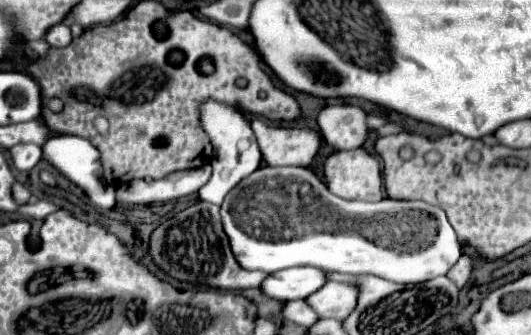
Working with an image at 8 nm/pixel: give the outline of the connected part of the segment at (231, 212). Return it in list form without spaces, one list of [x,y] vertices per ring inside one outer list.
[[[264,165],[256,169],[226,195],[220,213],[236,261],[244,269],[260,269],[266,273],[276,273],[280,269],[298,265],[312,265],[346,275],[376,275],[408,285],[446,275],[462,255],[462,245],[456,231],[440,207],[428,205],[426,201],[398,201],[388,197],[376,203],[346,201],[332,195],[310,167]]]

